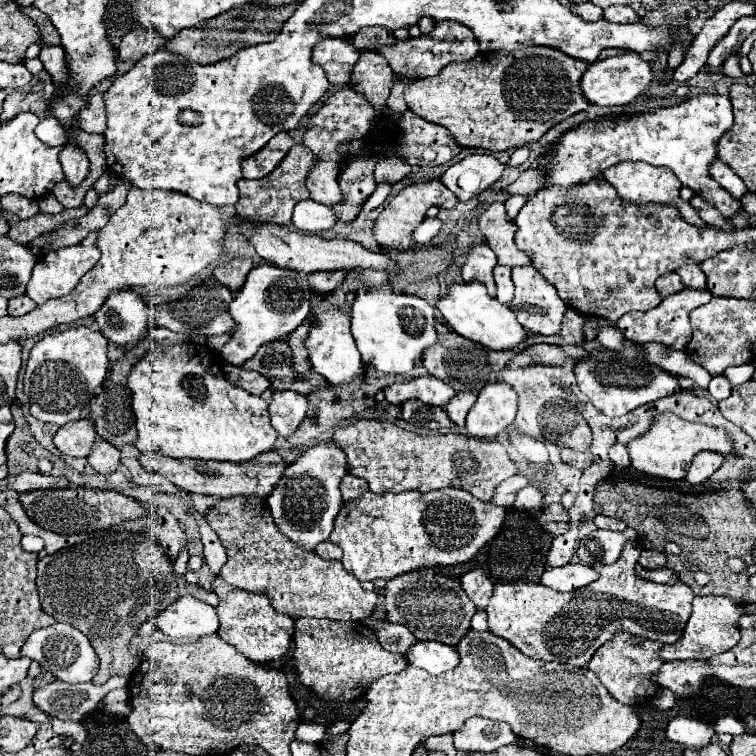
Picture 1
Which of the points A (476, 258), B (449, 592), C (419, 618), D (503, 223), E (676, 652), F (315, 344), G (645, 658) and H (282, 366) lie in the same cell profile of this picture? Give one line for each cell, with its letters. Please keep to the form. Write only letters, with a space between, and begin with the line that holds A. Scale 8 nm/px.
A
B C
D
E
F
G
H

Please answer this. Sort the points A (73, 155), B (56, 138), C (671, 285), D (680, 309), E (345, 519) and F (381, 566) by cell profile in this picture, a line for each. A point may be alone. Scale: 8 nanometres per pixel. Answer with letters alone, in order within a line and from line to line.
A
B
C
D
E F

